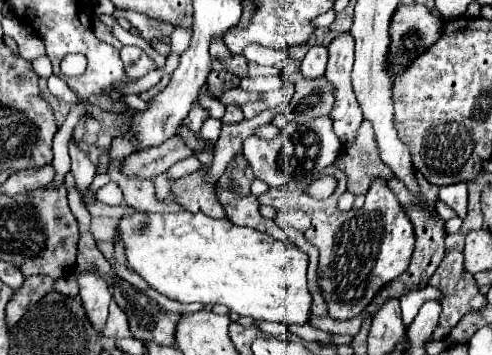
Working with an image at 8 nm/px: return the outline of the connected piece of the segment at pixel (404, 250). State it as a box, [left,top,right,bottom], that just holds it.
[258,165,415,319]

